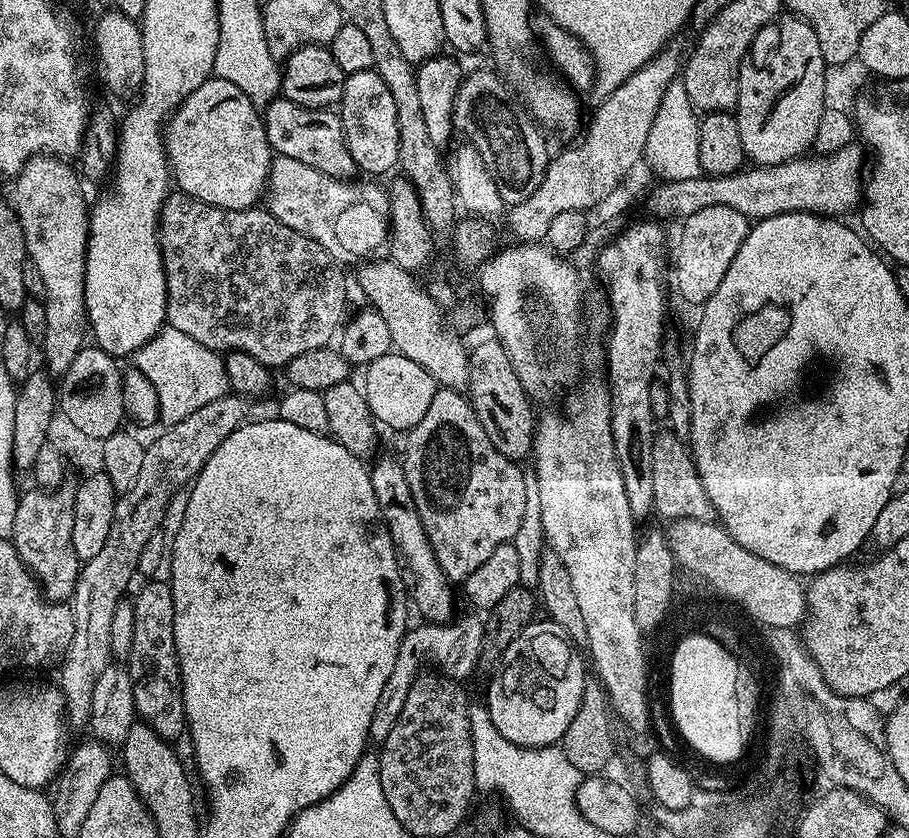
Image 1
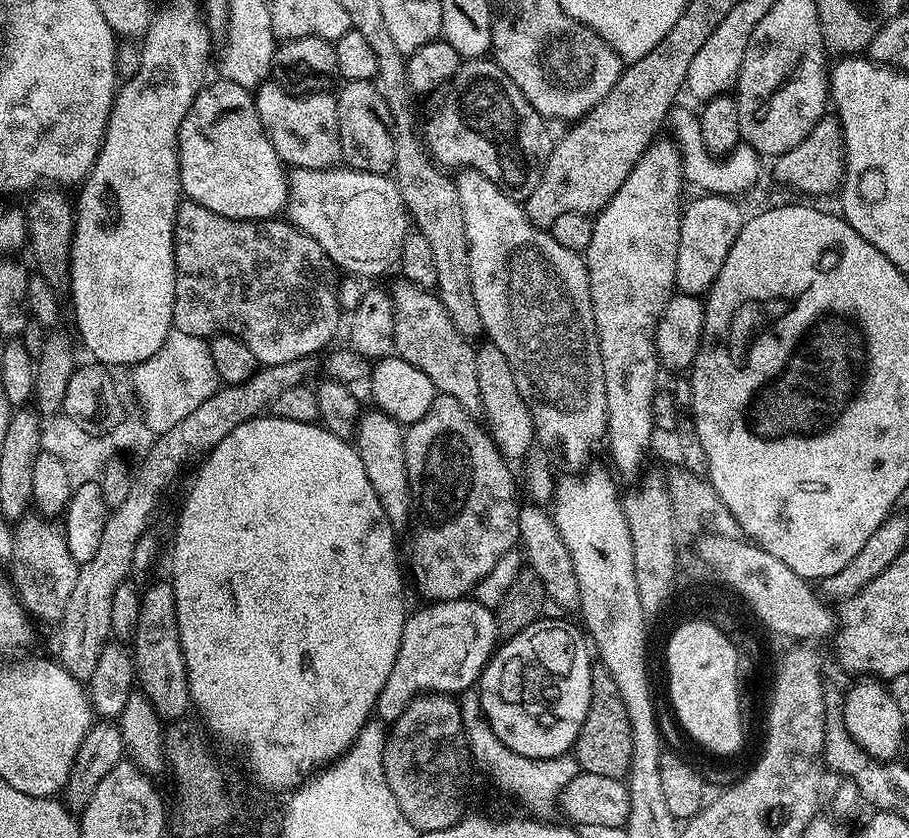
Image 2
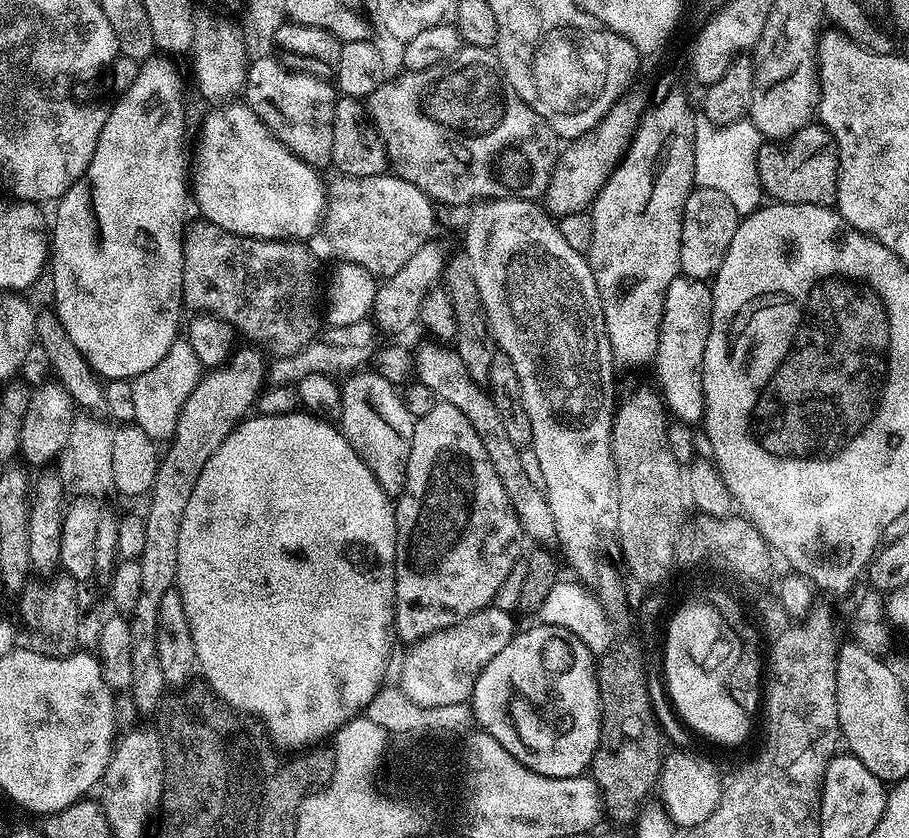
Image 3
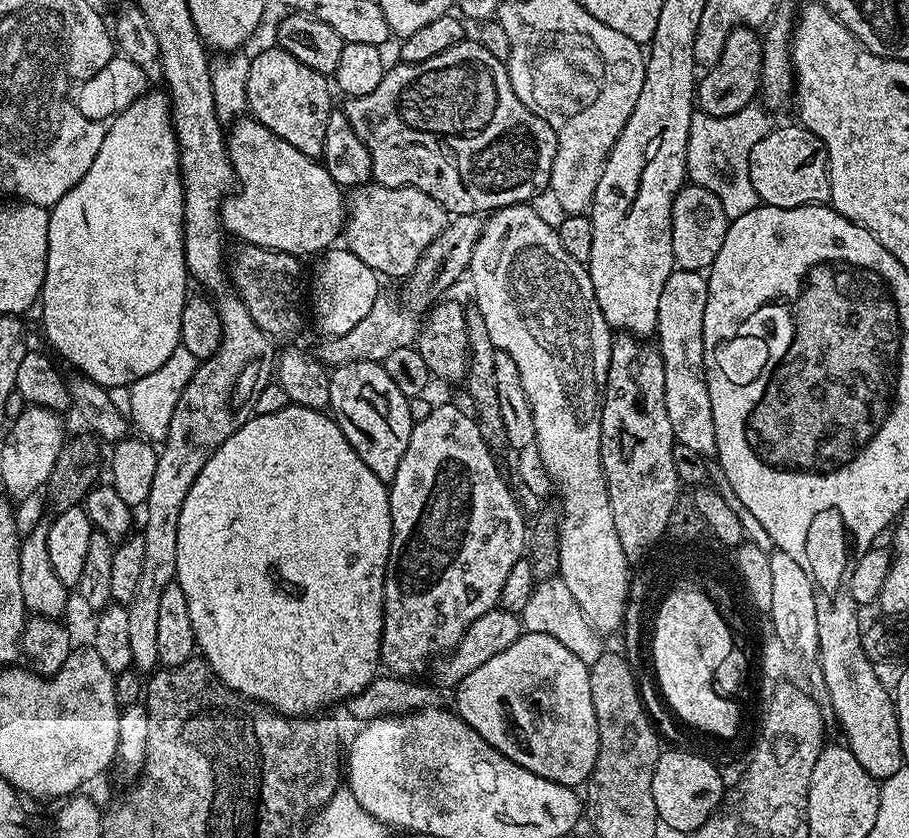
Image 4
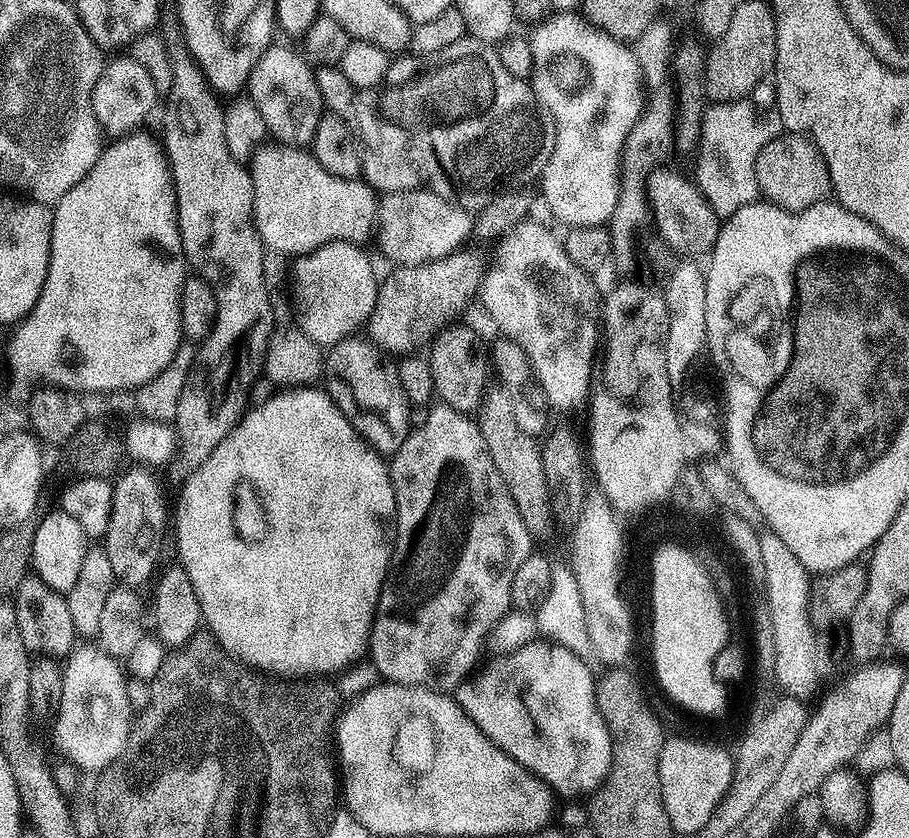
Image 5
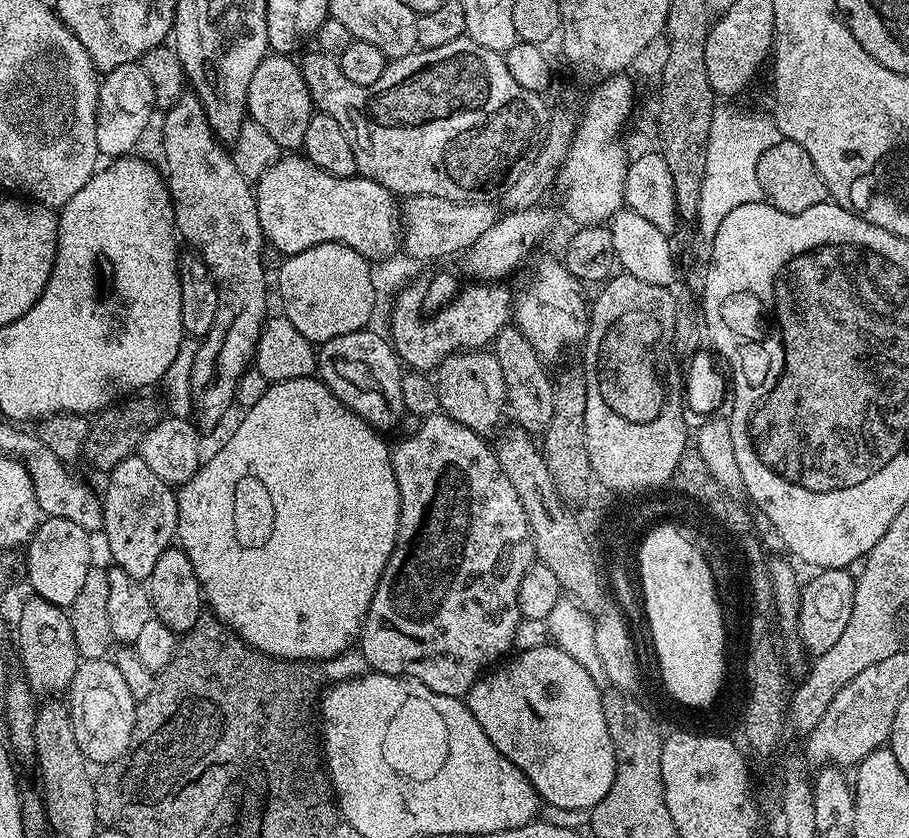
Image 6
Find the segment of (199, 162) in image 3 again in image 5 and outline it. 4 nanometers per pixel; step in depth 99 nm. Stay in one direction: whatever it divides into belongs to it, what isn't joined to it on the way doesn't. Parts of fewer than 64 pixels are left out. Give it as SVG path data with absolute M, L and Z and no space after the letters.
M265 142L252 153L250 171L254 186L252 223L256 225L256 232L269 253L281 252L284 256L299 258L335 240L363 245L364 239L373 235L378 207L377 193L363 179L347 180L326 174L326 170L318 166L311 151L291 148L289 144L279 142Z

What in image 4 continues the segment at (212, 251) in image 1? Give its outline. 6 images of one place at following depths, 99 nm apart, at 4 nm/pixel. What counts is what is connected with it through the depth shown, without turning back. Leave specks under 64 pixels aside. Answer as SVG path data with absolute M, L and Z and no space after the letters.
M244 244L230 260L230 280L235 291L244 298L250 318L273 341L288 340L296 336L306 324L306 296L300 293L300 264L295 256Z

